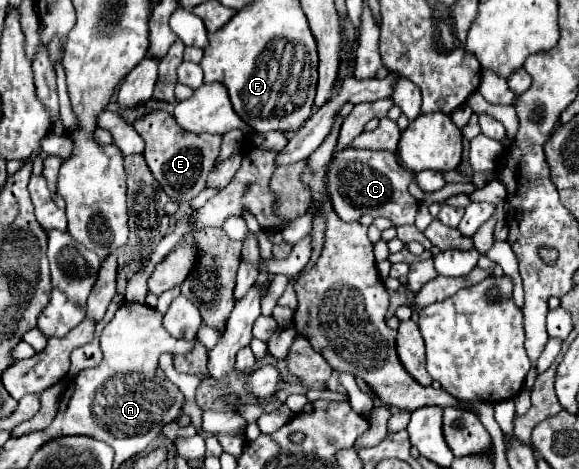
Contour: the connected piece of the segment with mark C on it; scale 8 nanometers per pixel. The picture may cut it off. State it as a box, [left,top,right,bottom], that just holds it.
[328,149,418,227]

